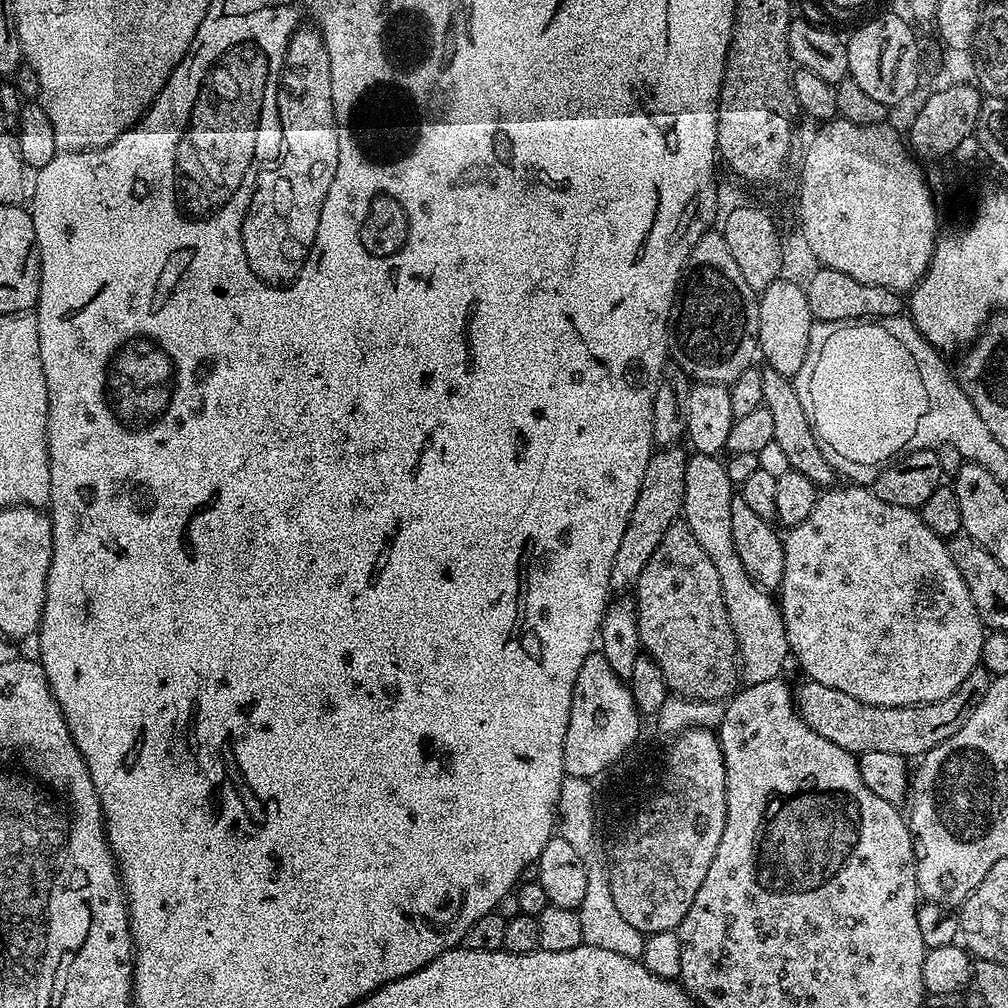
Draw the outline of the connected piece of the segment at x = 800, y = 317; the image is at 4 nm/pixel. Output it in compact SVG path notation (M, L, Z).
M781 278L770 282L764 292L759 293L760 309L758 322L760 323L759 355L764 356L764 364L773 368L778 374L793 378L805 361L806 350L810 343L810 328L813 323L810 314L810 302L806 302L803 287L792 280Z

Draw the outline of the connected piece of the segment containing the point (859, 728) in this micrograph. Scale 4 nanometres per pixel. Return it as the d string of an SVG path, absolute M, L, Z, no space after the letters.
M981 666L971 671L958 690L942 703L916 704L914 707L870 706L842 690L831 689L813 680L803 681L804 684L795 689L794 699L797 711L812 730L848 752L860 755L885 751L905 758L919 758L958 730L973 706L985 696L991 681L990 673Z

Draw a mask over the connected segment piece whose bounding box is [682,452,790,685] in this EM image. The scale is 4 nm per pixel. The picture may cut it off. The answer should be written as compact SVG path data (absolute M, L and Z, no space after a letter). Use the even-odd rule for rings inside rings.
M701 452L688 456L686 466L686 490L684 491L683 523L688 525L690 534L698 538L698 546L706 550L710 562L714 562L714 570L718 570L718 582L722 582L722 598L726 602L726 614L732 623L732 629L736 635L736 650L738 653L738 672L745 685L758 682L770 682L781 675L784 663L789 663L788 639L786 638L786 626L780 613L779 603L772 600L767 591L755 584L746 574L746 566L742 566L742 558L738 558L738 550L734 550L734 538L730 534L730 502L734 495L734 486L724 469L723 459L707 456Z

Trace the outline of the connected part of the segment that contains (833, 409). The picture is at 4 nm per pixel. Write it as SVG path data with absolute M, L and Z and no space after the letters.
M849 322L848 332L836 332L824 344L816 376L812 376L812 404L816 404L816 424L824 432L819 441L829 453L837 452L852 464L875 466L891 461L896 448L904 448L904 444L912 444L912 452L916 452L920 440L912 440L912 432L928 408L908 353L887 333L862 328L858 322Z

